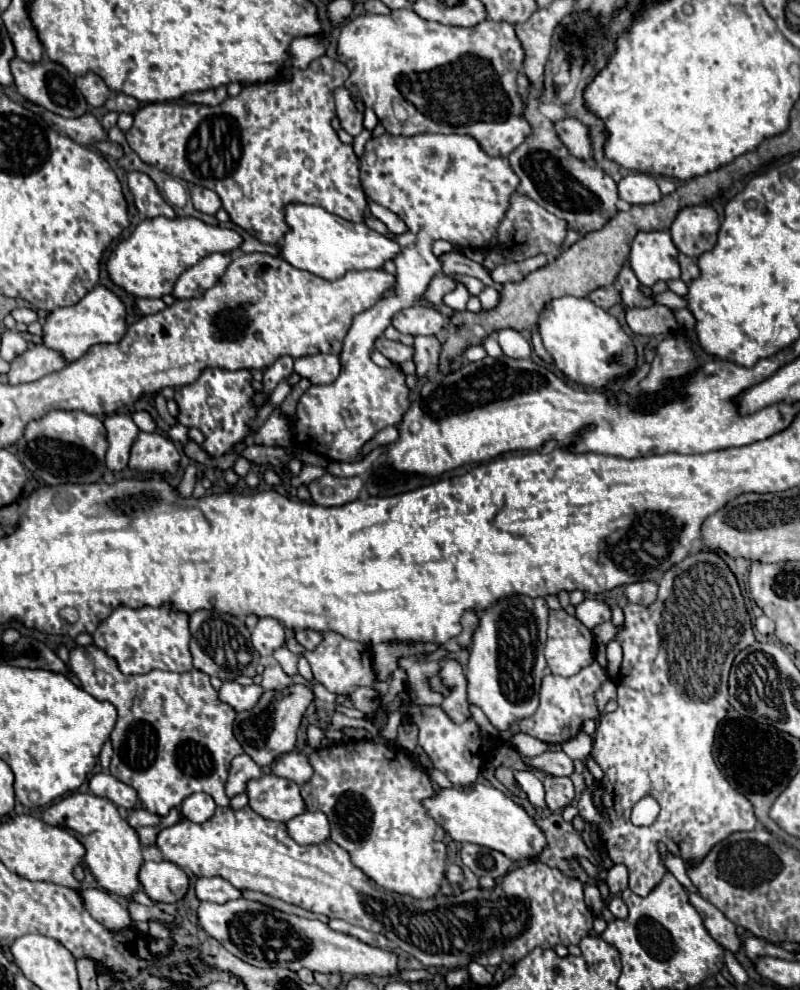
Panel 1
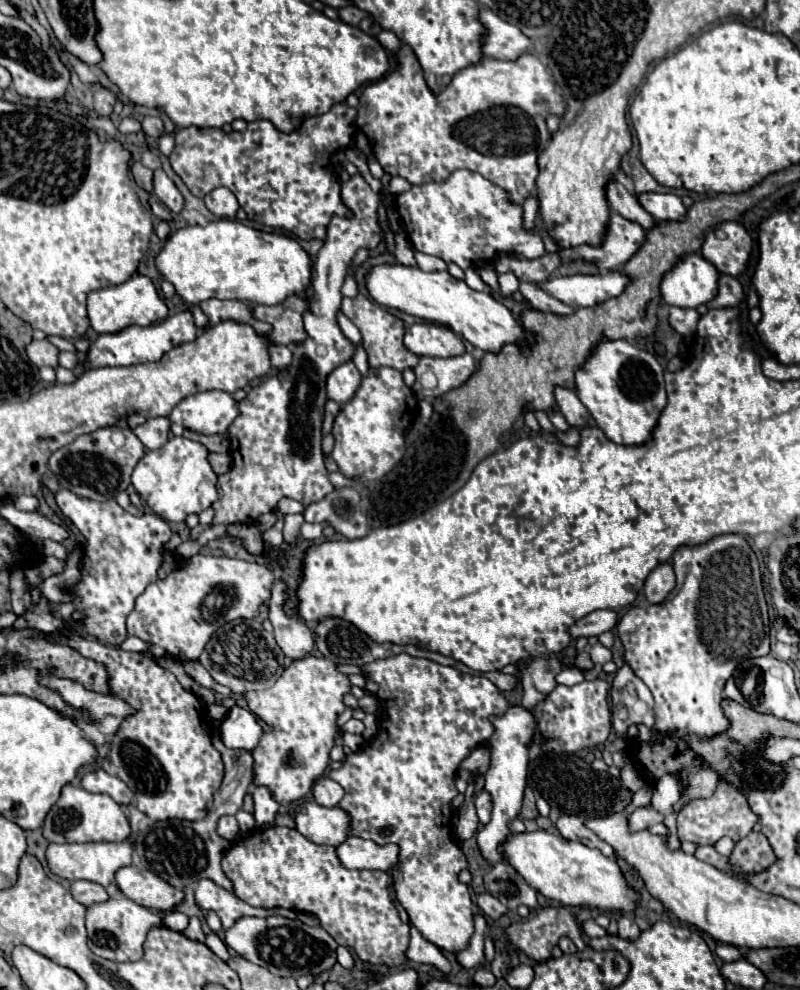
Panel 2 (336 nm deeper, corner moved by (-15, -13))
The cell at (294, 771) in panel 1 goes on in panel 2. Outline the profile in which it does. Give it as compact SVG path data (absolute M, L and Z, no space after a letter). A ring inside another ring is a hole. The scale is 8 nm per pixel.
M324 776L314 784L312 794L314 794L316 802L322 804L322 806L338 806L338 802L344 796L344 790L342 790L342 786L338 782L334 782L332 778Z

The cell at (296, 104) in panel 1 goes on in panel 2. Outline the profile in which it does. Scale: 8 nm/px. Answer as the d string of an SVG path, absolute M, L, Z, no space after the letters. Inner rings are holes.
M340 102L340 104L334 104L322 116L306 118L302 126L292 134L278 132L268 120L250 122L244 132L230 132L230 134L218 128L200 130L190 126L190 128L176 130L174 134L176 146L170 154L170 164L174 172L184 180L188 190L192 190L194 196L204 198L214 188L226 186L236 194L240 208L244 208L250 220L258 224L266 224L270 228L286 230L304 240L310 240L310 238L322 240L326 236L326 226L334 214L352 216L350 210L340 200L340 180L330 168L330 154L334 154L340 148L346 148L352 142L354 122L356 122L356 110L350 108L346 102Z

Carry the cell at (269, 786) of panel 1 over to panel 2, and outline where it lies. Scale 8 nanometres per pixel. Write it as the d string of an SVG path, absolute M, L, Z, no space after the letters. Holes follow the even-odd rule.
M304 802L296 810L296 830L316 844L340 846L350 834L350 816L342 808Z

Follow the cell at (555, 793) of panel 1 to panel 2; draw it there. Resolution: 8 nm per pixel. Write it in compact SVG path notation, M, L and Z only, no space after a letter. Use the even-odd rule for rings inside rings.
M560 816L558 822L556 822L556 828L558 828L558 832L560 832L566 840L582 842L582 844L588 846L588 848L598 848L598 850L600 850L604 856L608 856L608 858L614 856L612 846L608 846L608 844L602 842L592 830L588 830L578 816Z

